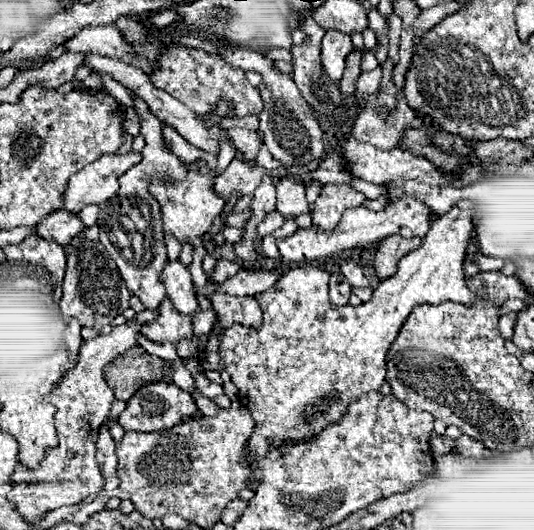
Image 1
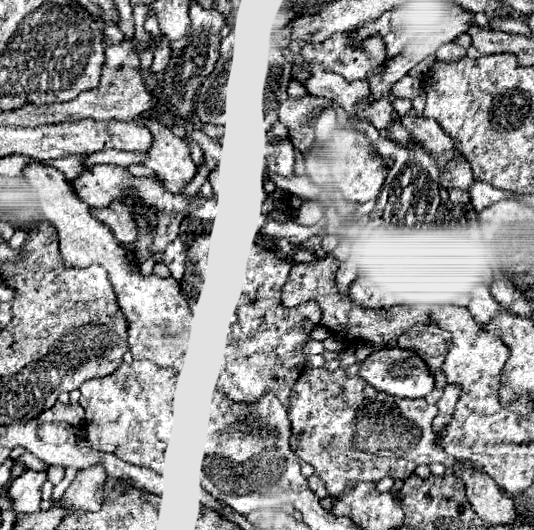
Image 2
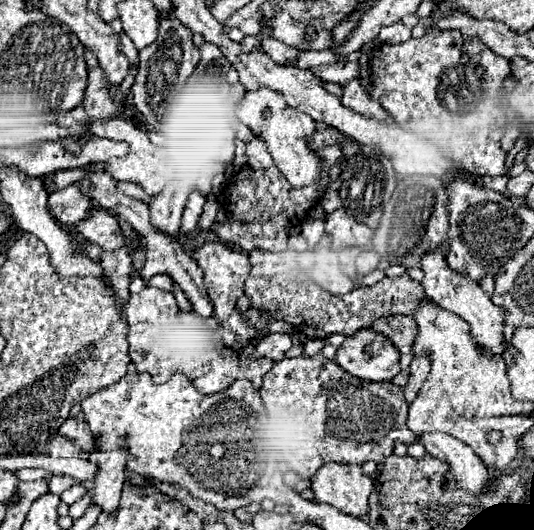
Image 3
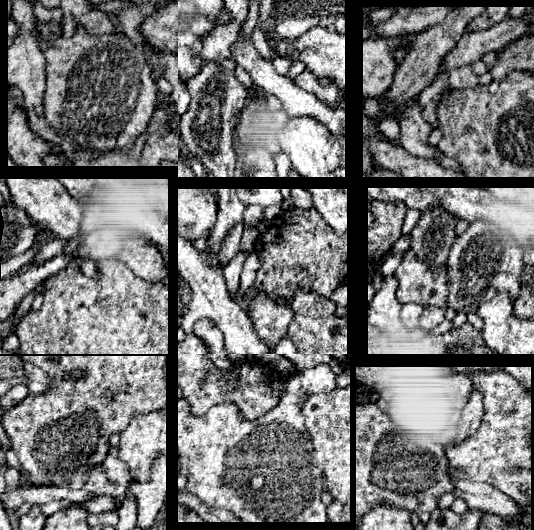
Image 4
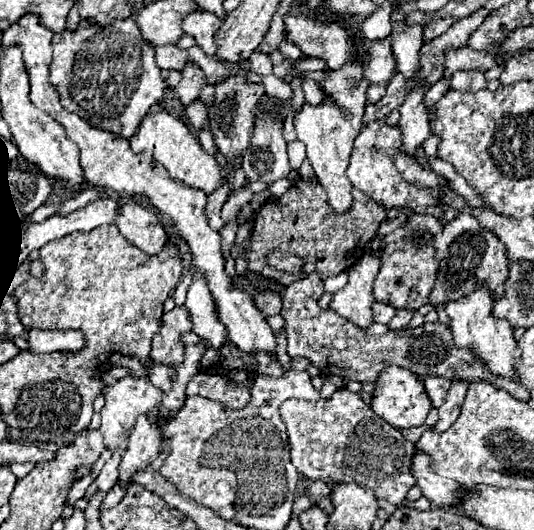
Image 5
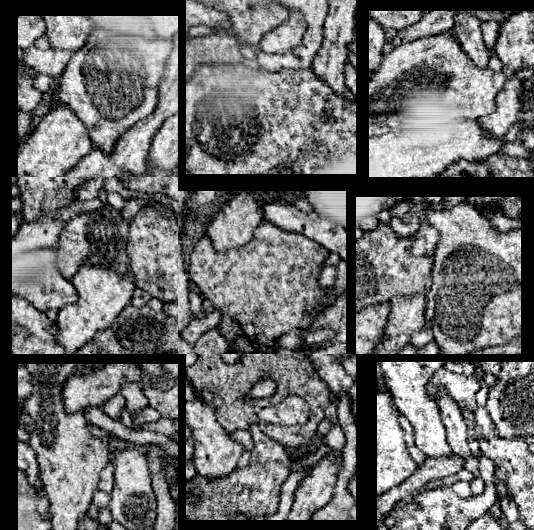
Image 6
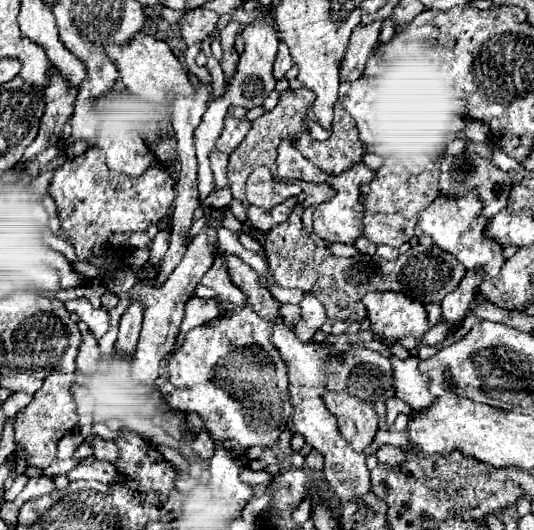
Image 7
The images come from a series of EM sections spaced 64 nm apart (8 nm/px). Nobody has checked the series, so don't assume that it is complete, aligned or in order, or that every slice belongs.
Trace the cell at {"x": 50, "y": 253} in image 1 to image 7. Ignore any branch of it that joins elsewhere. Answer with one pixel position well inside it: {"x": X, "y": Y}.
{"x": 530, "y": 214}

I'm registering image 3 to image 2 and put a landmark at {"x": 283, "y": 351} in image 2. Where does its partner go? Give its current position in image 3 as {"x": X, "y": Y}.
{"x": 254, "y": 345}

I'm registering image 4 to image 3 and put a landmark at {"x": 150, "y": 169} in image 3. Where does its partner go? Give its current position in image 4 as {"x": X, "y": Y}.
{"x": 197, "y": 215}

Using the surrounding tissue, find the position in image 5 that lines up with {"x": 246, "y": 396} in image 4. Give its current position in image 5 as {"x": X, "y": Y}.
{"x": 227, "y": 389}

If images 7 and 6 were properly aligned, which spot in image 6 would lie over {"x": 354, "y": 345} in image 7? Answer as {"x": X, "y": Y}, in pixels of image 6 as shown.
{"x": 363, "y": 248}

